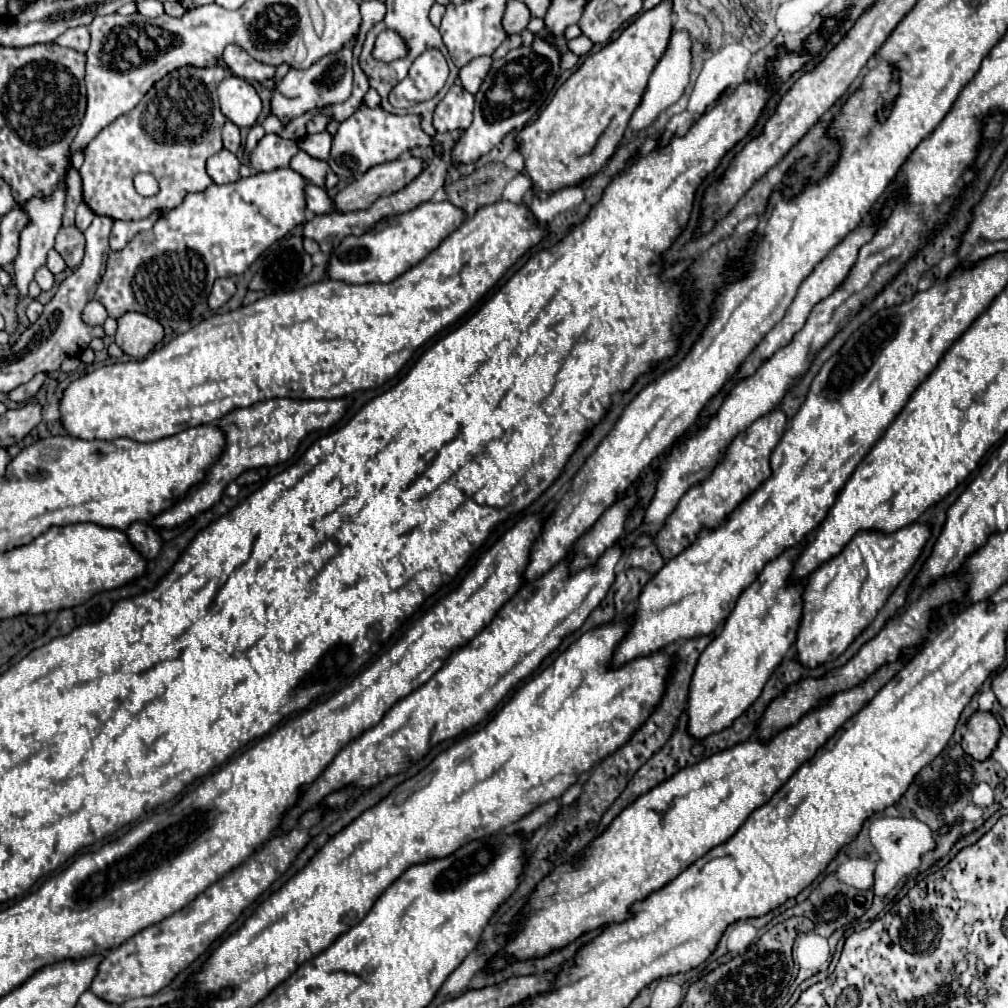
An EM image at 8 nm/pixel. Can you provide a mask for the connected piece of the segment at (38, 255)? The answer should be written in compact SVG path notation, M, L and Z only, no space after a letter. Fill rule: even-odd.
M64 181L60 183L60 187L54 191L52 197L48 199L32 199L26 205L26 213L30 217L30 225L22 231L20 235L20 253L14 259L14 287L18 289L18 299L22 301L28 295L28 285L34 281L34 273L38 271L38 267L46 265L46 255L48 251L54 247L54 239L58 229L62 227L62 215L64 215Z

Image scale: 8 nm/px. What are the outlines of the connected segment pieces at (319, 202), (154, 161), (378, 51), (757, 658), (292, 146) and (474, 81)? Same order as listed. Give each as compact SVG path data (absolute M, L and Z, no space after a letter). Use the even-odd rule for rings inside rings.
M308 185L306 187L306 207L314 209L316 213L320 211L334 211L334 199L326 193L324 187L318 185Z
M180 67L172 73L168 73L164 79L160 79L154 89L146 93L146 97L126 115L118 117L114 123L110 123L104 131L100 131L84 149L84 165L80 167L82 187L84 187L84 203L96 213L106 215L110 219L122 219L122 221L138 221L152 215L156 209L174 209L188 193L204 191L212 185L212 179L206 173L206 159L222 149L222 137L220 131L226 123L226 117L220 111L218 105L218 93L216 87L226 77L226 71L222 67ZM136 173L152 173L160 183L160 193L156 197L140 197L132 185L132 177Z
M382 31L374 45L374 57L380 61L394 61L406 55L406 45L402 43L400 35L394 31Z
M792 547L764 567L758 579L740 595L720 635L700 655L686 703L694 739L730 727L758 699L772 671L792 647L802 617L802 583L790 583L788 577L798 553L800 547Z
M264 135L250 155L250 165L256 171L274 171L280 167L288 167L290 159L296 153L298 145L294 141L286 141L278 135Z
M478 57L472 59L466 67L460 69L460 79L462 79L462 87L470 93L476 93L482 85L482 79L488 75L490 67L492 67L492 57Z

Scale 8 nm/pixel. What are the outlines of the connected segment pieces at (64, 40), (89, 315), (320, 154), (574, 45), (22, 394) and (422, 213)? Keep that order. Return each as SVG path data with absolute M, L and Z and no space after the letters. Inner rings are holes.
M74 27L74 29L68 29L64 35L60 35L56 39L58 45L62 47L70 47L70 49L76 49L76 51L86 51L90 47L90 33L88 33L88 27Z
M90 301L84 307L84 321L86 323L90 323L90 325L102 325L106 319L108 319L108 315L106 315L106 309L102 307L102 303Z
M322 131L322 133L316 133L316 135L306 135L298 145L300 145L300 149L304 149L308 155L326 161L328 155L330 155L332 139L334 139L334 137L332 137L328 131Z
M580 35L580 37L568 41L568 49L574 51L576 55L586 55L586 53L590 53L592 47L594 47L594 43L590 43L590 39L586 39L586 35Z
M40 373L38 377L30 379L30 381L28 381L28 383L24 383L22 387L16 387L14 391L10 391L10 393L8 393L8 397L10 397L12 401L18 401L18 403L30 401L30 399L34 399L34 397L36 397L36 393L38 393L38 391L40 391L40 387L44 385L44 381L46 381L46 375L44 375L44 373Z
M450 201L420 203L418 207L398 215L382 219L374 229L362 235L350 235L346 243L340 243L328 255L330 279L344 283L390 283L410 267L418 265L430 251L434 251L454 229L464 223L464 211Z

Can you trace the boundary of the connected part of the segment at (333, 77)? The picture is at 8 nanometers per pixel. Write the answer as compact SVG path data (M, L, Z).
M354 41L346 43L342 51L324 55L322 59L318 59L318 63L310 65L308 69L290 69L288 75L282 79L282 83L278 85L278 93L282 93L286 101L292 99L300 101L302 103L300 111L346 101L352 91L352 49L354 49Z

